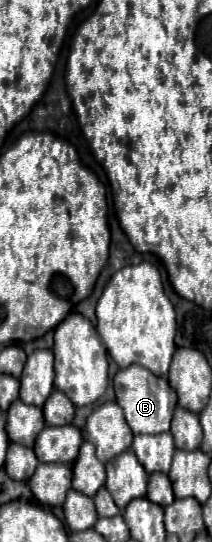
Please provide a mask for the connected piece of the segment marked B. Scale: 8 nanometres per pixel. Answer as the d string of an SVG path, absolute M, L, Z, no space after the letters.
M134 364L134 366L122 368L114 376L114 388L116 388L116 402L122 406L126 424L128 428L132 428L134 434L168 432L176 408L176 394L172 396L172 390L164 378L156 378L150 370Z

